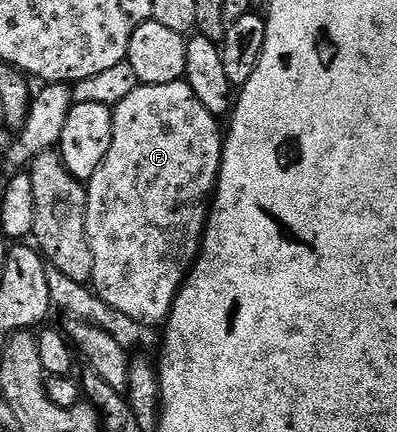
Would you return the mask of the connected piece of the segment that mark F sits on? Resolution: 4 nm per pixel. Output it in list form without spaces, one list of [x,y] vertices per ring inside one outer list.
[[[172,82],[158,86],[138,85],[123,101],[113,107],[113,139],[111,148],[103,160],[103,164],[95,172],[95,176],[87,183],[89,203],[87,204],[87,236],[91,244],[91,252],[95,256],[92,289],[98,298],[102,298],[111,308],[119,308],[119,312],[131,316],[146,324],[164,324],[169,321],[169,313],[177,299],[177,293],[185,285],[198,254],[201,253],[201,243],[205,237],[205,223],[211,213],[211,199],[214,197],[217,183],[221,177],[221,151],[223,149],[223,126],[219,123],[218,115],[207,112],[195,96],[188,82]]]

